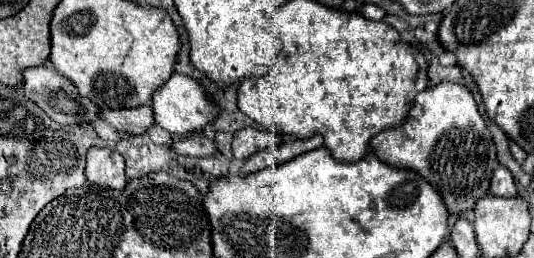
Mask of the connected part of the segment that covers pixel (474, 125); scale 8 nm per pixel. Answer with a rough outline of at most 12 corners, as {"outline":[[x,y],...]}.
{"outline":[[417,94],[377,134],[381,162],[433,184],[453,216],[489,194],[499,166],[473,94]]}

